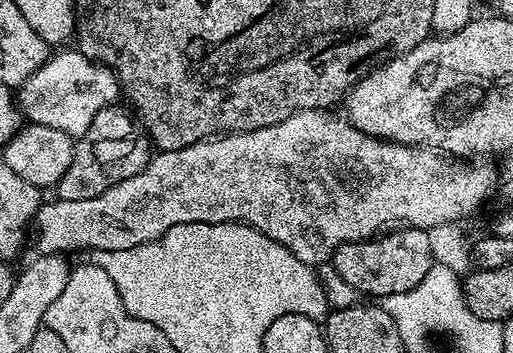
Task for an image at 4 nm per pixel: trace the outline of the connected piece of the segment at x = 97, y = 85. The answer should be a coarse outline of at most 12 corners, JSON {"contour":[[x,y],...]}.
{"contour":[[51,53],[16,90],[33,125],[75,140],[120,98],[114,71]]}

